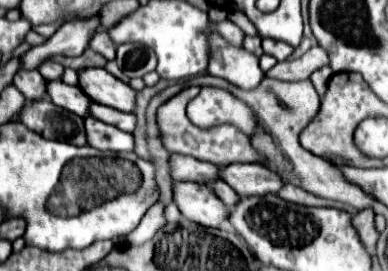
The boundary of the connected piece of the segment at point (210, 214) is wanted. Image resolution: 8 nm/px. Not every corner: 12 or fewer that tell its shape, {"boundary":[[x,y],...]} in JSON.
{"boundary":[[174,181],[180,213],[204,227],[228,219],[226,205],[202,183]]}

